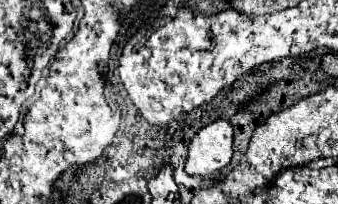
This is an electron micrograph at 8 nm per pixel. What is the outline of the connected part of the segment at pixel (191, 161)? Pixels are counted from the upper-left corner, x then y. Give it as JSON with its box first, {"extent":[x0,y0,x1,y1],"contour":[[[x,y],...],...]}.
{"extent":[184,120,232,176],"contour":[[[216,120],[198,130],[188,148],[184,170],[190,176],[206,176],[220,172],[232,160],[232,126]]]}

